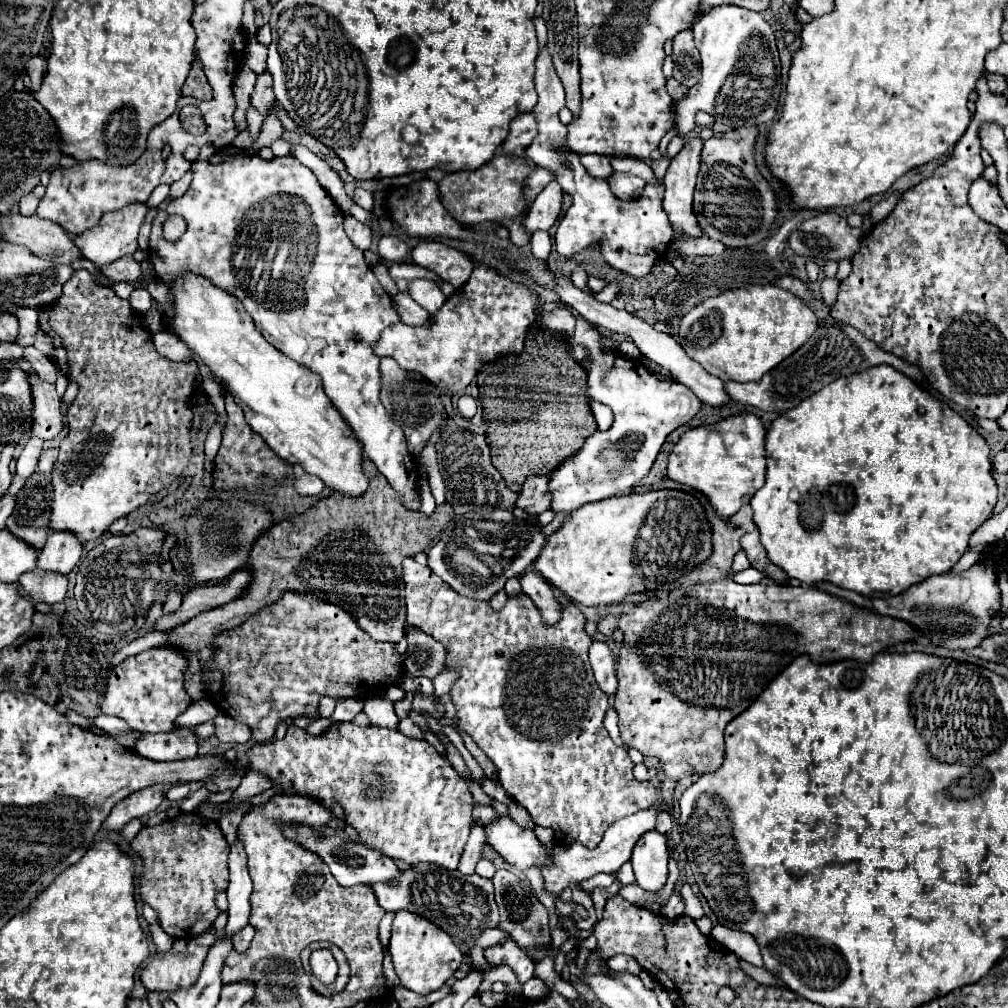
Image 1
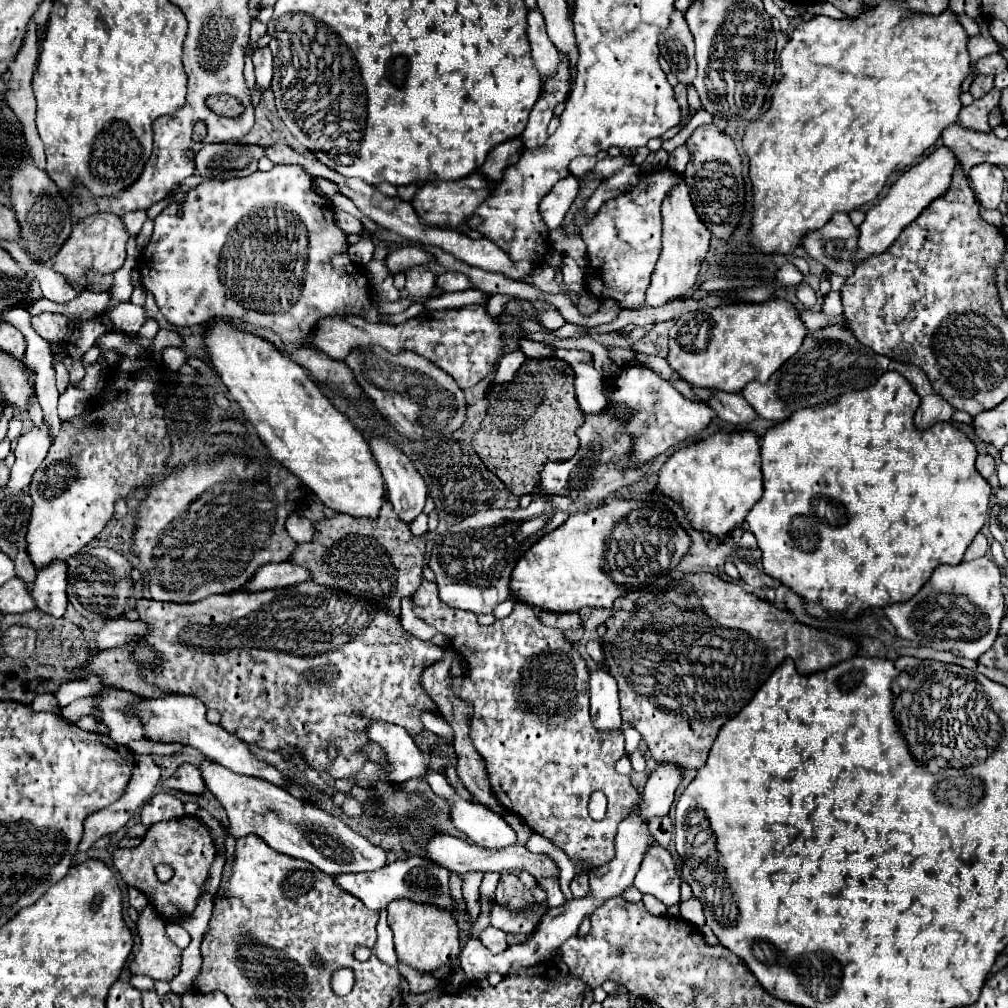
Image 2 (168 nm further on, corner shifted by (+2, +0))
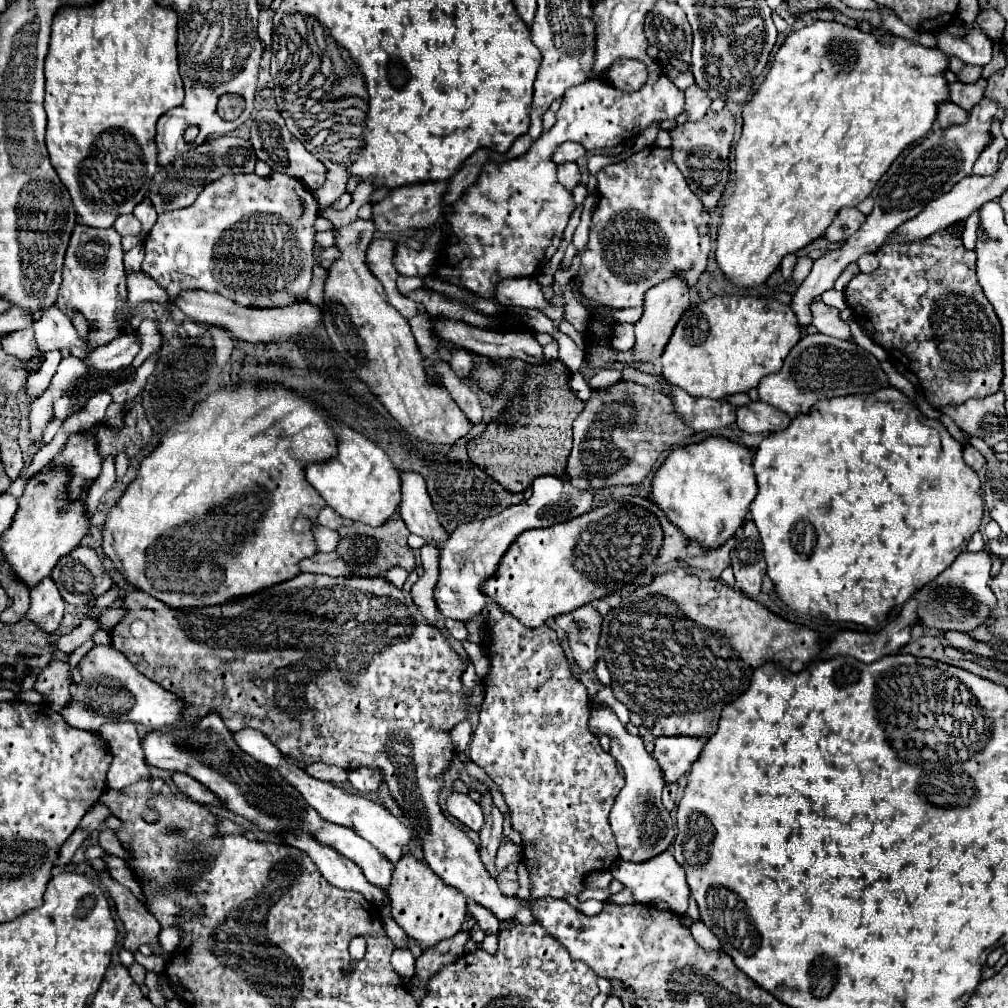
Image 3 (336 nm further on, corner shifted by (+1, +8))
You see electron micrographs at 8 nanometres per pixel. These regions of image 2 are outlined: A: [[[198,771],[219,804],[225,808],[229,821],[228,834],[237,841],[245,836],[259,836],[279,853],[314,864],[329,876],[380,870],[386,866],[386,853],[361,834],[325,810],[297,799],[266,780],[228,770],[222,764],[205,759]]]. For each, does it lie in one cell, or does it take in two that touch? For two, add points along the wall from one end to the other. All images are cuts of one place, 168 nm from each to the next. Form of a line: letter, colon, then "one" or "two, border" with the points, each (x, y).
A: one

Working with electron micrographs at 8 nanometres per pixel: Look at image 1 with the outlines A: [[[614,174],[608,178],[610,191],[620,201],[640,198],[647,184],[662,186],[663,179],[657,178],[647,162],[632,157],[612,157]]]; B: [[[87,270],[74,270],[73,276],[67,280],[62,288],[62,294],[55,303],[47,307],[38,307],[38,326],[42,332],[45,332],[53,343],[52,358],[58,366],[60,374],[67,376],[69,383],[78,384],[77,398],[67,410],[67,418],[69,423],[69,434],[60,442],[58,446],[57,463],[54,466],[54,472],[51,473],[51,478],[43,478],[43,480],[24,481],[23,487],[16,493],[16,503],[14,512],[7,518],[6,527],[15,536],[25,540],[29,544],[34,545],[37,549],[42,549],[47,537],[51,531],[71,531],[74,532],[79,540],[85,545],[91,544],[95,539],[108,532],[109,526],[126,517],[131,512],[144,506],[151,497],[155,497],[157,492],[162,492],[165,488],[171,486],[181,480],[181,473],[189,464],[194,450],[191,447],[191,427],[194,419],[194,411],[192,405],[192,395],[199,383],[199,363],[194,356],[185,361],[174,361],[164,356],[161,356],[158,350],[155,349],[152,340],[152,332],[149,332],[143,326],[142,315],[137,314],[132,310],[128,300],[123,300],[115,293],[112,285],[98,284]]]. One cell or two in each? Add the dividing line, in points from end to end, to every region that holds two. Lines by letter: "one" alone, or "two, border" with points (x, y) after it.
A: two, border (614, 173), (617, 171), (632, 173), (647, 183)
B: two, border (51, 476), (52, 495), (48, 523), (52, 530)

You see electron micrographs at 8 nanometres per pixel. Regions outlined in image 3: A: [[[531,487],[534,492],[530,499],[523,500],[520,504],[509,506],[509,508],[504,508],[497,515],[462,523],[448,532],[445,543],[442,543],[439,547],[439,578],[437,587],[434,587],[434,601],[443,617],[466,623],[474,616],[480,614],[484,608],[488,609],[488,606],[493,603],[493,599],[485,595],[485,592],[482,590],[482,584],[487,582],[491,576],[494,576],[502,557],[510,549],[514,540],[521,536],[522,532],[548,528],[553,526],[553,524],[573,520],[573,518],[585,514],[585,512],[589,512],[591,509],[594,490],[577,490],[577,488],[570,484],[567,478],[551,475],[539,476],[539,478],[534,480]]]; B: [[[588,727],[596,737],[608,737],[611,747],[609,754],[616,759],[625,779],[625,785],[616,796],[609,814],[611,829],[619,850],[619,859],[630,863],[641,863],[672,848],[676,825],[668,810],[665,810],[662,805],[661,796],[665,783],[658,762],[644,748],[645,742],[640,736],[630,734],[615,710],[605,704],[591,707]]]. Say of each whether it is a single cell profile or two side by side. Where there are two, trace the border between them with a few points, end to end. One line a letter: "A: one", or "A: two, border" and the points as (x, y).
A: one
B: one

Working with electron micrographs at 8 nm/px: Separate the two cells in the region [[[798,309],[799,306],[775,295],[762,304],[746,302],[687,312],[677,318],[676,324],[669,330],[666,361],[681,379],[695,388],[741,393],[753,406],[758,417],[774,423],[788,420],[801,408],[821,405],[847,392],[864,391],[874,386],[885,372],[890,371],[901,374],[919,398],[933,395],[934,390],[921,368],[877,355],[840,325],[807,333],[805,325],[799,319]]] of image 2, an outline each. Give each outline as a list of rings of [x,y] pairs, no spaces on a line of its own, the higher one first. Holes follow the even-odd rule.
[[[775,295],[771,298],[771,300],[768,300],[768,302],[764,302],[762,304],[746,302],[718,306],[717,308],[706,308],[704,310],[697,310],[697,312],[687,312],[677,318],[676,324],[671,328],[671,330],[669,330],[669,352],[667,353],[666,361],[669,363],[668,365],[671,366],[671,368],[679,376],[681,376],[681,379],[689,383],[691,386],[695,386],[695,388],[714,389],[734,394],[741,393],[743,388],[745,388],[745,385],[749,385],[750,382],[768,382],[771,375],[779,370],[779,367],[783,365],[784,362],[793,357],[794,354],[801,349],[803,339],[805,339],[805,336],[807,336],[807,330],[805,329],[805,325],[803,324],[802,320],[799,319],[798,309],[799,306],[793,305],[787,300]]]
[[[828,326],[813,333],[807,333],[801,349],[789,358],[779,370],[774,372],[768,382],[750,382],[741,392],[743,398],[753,406],[758,417],[774,423],[784,422],[801,408],[821,405],[832,398],[847,392],[864,391],[881,379],[885,372],[895,371],[901,374],[919,398],[934,393],[930,382],[921,368],[912,364],[898,363],[887,356],[877,355],[857,340],[853,333],[846,332],[844,327]]]

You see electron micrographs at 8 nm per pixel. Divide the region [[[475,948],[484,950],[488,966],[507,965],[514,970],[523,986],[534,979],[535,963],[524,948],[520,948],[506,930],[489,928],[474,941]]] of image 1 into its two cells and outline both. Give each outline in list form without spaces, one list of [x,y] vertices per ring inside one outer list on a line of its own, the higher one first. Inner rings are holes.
[[[499,927],[489,928],[482,932],[479,938],[475,939],[474,947],[485,951],[488,948],[504,944],[506,941],[512,941],[511,935],[506,930],[499,929]]]
[[[506,941],[484,951],[488,966],[507,965],[514,970],[519,984],[523,986],[528,980],[534,979],[535,963],[524,948],[515,941]]]

